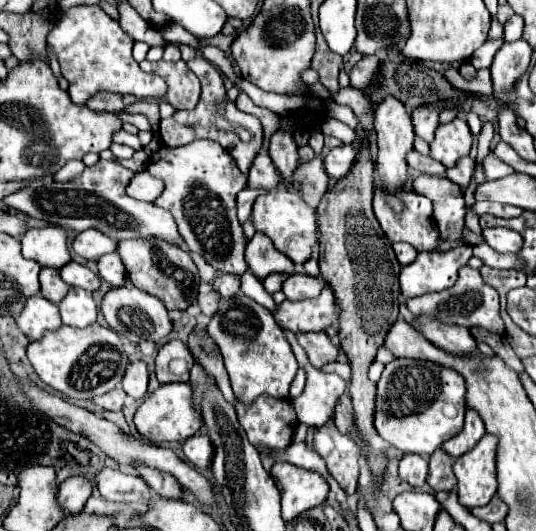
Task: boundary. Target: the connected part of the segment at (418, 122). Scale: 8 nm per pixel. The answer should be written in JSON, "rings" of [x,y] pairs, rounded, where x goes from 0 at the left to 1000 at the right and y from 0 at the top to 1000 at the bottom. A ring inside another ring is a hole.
{"rings":[[[784,202],[769,209],[772,250],[787,258],[795,269],[810,266],[810,247],[817,239],[817,205],[813,202]]]}

